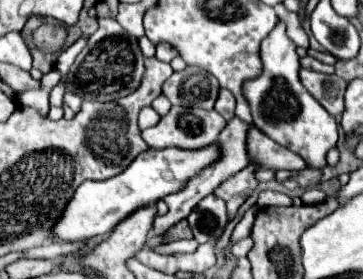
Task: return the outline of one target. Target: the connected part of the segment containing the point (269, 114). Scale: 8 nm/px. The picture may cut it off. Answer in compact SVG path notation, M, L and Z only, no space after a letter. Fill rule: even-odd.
M280 20L278 26L262 40L260 48L264 72L256 80L248 80L244 84L244 96L250 102L254 126L270 136L280 146L290 148L300 154L308 166L322 168L326 166L326 154L338 142L338 122L334 116L320 106L312 94L298 80L298 54L294 42L286 34L286 24Z

